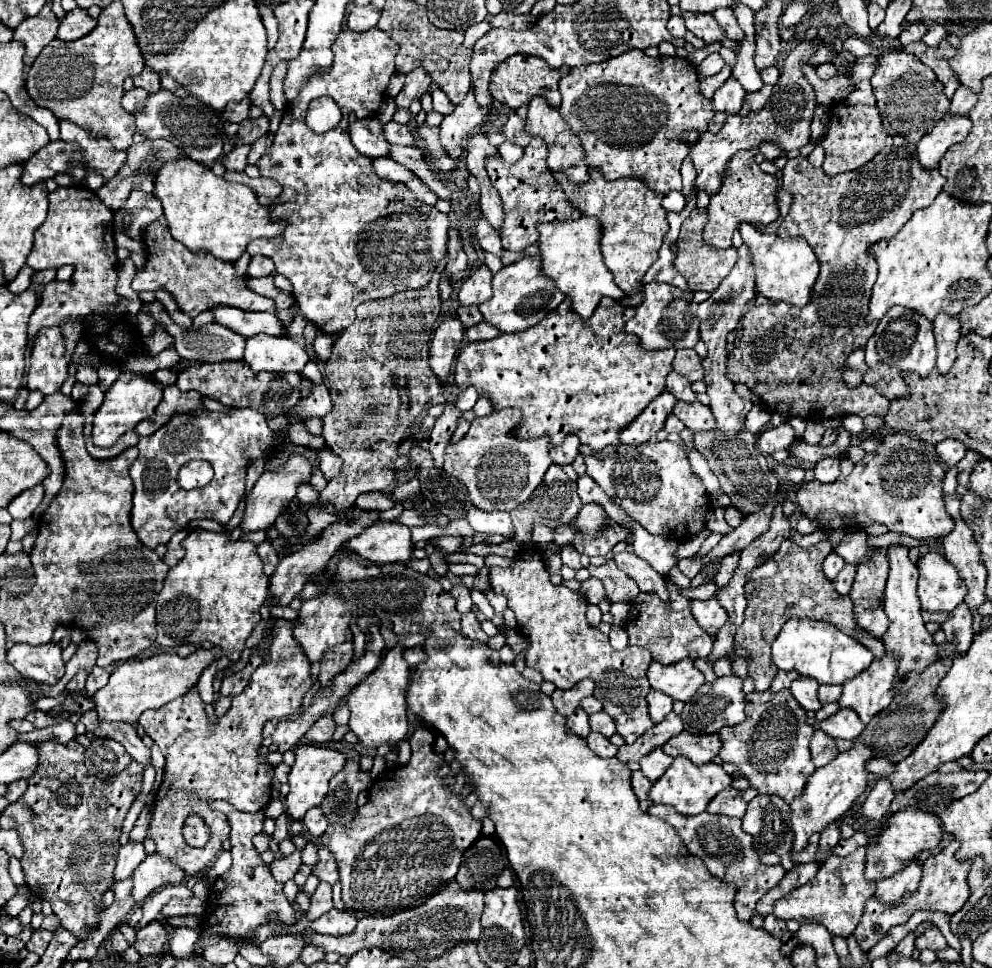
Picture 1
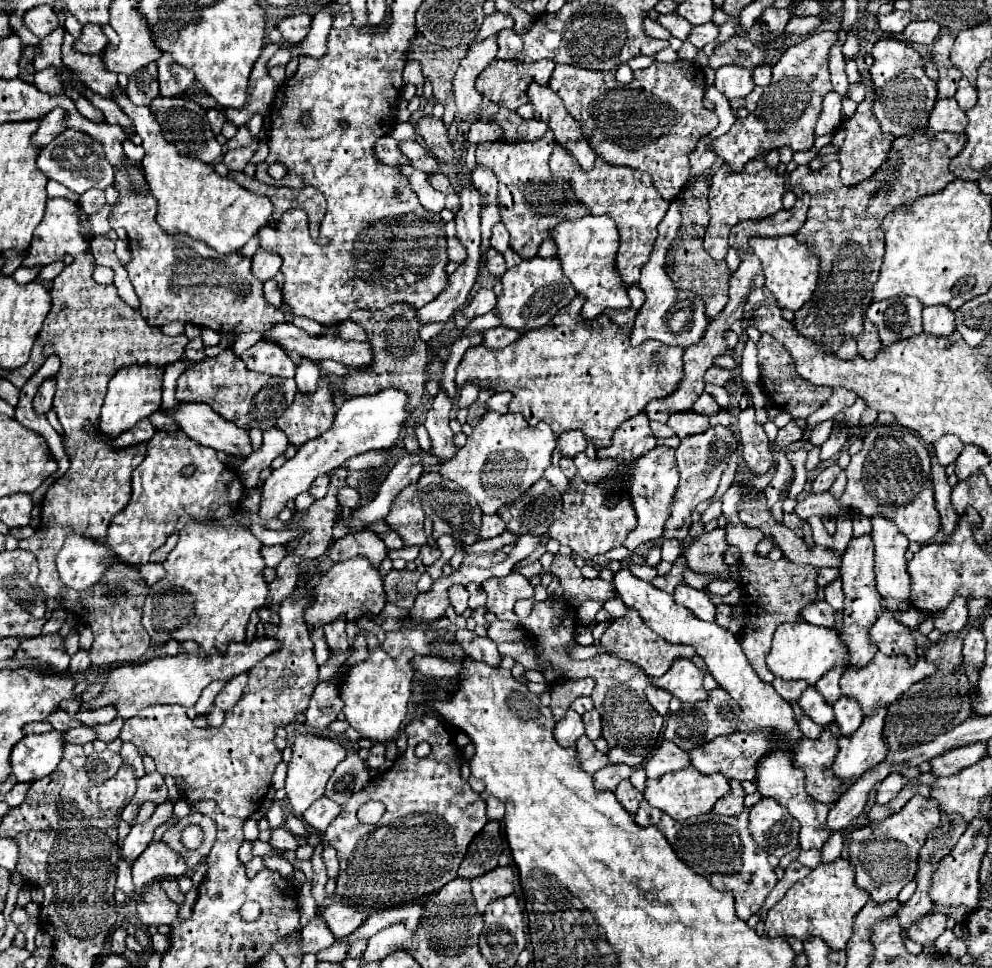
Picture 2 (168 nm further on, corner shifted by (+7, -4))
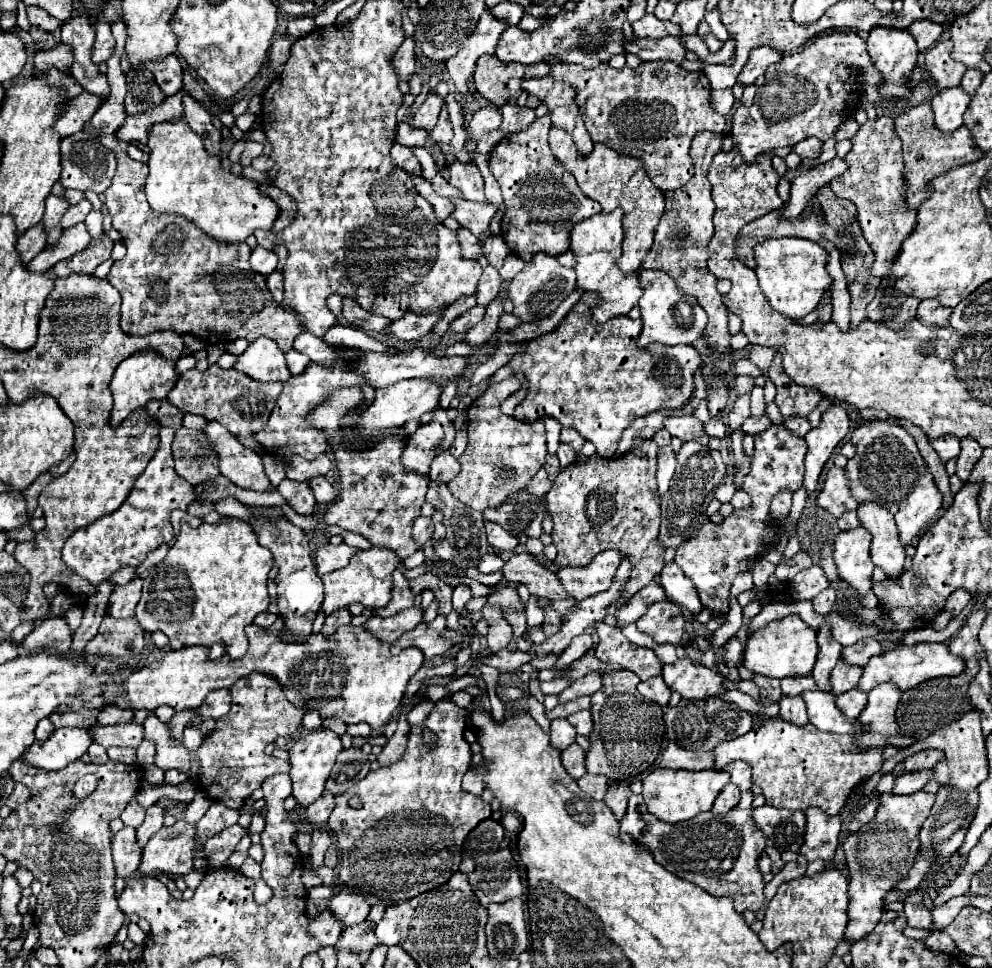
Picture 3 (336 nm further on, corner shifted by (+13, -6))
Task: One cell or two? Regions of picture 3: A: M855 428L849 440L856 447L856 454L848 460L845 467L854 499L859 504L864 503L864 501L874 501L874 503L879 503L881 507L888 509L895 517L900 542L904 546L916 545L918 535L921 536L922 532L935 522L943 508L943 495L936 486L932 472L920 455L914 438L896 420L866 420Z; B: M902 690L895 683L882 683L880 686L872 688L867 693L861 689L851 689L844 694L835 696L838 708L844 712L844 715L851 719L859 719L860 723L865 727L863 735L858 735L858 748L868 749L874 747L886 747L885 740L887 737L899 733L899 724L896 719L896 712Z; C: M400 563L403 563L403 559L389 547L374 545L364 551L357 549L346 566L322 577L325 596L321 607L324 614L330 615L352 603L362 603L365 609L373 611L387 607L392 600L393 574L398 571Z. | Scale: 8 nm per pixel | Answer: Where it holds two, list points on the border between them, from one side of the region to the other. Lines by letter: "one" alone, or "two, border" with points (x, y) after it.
A: one
B: two, border (867, 694), (867, 702), (857, 718)
C: one

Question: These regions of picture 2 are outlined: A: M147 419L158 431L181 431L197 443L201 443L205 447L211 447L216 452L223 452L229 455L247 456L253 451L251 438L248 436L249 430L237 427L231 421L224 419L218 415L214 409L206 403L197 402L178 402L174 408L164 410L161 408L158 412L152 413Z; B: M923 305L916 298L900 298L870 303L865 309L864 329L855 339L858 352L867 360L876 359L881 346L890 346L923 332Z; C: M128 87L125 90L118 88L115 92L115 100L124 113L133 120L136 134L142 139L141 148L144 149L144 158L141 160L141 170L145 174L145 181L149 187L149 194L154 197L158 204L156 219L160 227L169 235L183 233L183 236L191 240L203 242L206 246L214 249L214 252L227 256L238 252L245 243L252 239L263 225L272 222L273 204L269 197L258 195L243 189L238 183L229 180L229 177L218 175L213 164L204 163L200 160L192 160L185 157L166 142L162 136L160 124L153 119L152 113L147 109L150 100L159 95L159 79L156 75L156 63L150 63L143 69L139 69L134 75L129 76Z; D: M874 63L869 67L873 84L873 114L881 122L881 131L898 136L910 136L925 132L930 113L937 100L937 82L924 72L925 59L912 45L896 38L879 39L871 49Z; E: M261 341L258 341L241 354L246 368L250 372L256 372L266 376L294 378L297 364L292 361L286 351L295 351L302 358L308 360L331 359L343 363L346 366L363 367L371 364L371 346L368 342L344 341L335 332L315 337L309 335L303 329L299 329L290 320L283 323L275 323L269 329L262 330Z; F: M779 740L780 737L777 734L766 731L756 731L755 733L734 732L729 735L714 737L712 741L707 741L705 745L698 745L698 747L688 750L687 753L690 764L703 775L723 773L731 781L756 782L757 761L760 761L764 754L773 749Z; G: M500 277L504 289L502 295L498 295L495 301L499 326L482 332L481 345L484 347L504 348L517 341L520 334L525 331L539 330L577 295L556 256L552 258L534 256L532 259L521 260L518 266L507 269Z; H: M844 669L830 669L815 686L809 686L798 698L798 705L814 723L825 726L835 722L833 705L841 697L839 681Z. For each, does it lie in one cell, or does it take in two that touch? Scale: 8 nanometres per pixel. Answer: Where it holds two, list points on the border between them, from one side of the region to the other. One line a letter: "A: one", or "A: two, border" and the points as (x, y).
A: two, border (158, 410), (168, 415), (178, 429)
B: two, border (865, 318), (874, 325), (881, 345)
C: two, border (125, 90), (125, 95), (134, 104), (146, 106)
D: one
E: two, border (261, 340), (267, 340), (270, 343), (276, 344), (285, 351)
F: one
G: two, border (499, 326), (508, 326), (521, 333)
H: two, border (815, 686), (814, 688), (821, 695), (822, 699), (832, 706)

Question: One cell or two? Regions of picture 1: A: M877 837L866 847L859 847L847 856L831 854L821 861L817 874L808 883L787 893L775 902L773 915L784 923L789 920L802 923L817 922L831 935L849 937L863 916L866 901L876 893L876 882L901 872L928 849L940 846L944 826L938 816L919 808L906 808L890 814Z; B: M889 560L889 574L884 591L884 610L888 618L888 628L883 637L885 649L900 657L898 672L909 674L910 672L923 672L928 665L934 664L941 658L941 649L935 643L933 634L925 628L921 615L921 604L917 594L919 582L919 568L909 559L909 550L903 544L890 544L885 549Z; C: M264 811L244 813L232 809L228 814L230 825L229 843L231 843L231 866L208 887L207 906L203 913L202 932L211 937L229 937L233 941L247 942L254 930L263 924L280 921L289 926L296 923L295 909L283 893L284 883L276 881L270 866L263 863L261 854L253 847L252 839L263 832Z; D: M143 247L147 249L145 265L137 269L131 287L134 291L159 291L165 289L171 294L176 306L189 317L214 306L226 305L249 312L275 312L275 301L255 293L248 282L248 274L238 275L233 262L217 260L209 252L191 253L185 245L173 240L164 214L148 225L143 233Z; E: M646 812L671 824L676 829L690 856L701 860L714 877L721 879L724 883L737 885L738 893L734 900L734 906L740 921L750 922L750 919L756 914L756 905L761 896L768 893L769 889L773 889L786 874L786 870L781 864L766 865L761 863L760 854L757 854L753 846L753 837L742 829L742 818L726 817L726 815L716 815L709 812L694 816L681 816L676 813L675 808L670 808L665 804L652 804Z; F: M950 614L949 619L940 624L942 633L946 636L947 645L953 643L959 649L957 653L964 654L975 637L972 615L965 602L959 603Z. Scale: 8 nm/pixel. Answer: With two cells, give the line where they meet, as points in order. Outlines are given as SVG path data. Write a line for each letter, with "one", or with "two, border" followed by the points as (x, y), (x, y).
A: two, border (866, 847), (863, 873), (869, 880), (875, 882)
B: one
C: one
D: one
E: one
F: one

